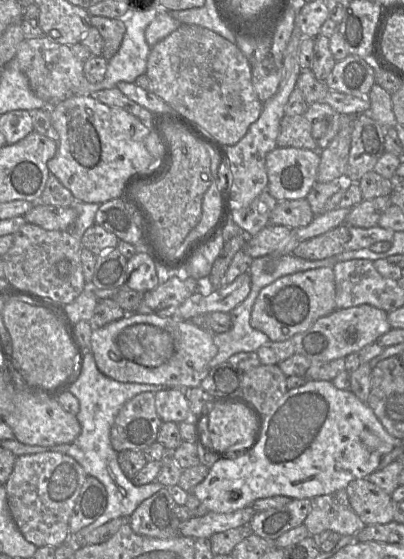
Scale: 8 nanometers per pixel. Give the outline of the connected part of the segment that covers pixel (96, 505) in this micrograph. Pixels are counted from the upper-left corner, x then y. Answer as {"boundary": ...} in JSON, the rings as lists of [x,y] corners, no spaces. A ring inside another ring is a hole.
{"boundary":[[[87,476],[69,520],[70,535],[92,524],[107,507],[107,491],[95,477]]]}

